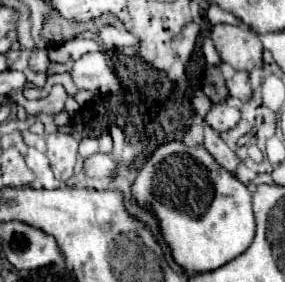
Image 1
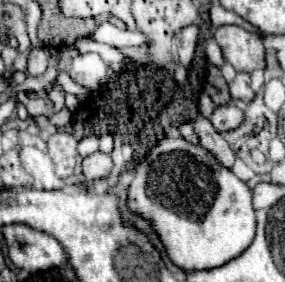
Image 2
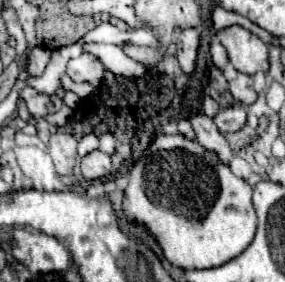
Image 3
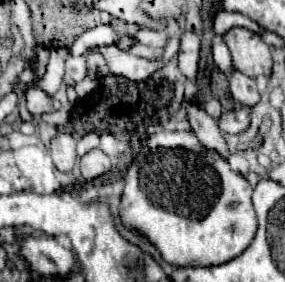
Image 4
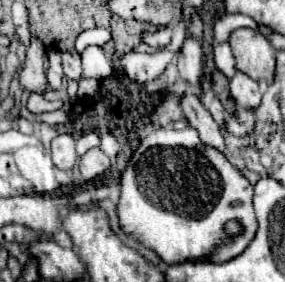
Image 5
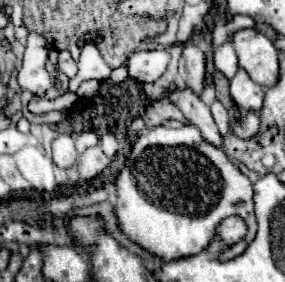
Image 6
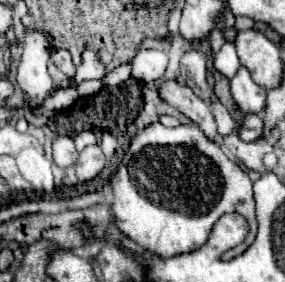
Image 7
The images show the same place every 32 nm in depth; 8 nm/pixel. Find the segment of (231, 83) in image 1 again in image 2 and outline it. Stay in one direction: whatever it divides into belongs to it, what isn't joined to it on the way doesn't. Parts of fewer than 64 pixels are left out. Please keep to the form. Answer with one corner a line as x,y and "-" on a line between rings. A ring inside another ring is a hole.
238,72
236,78
228,86
230,86
230,94
234,100
242,100
244,104
254,100
254,90
250,88
250,74

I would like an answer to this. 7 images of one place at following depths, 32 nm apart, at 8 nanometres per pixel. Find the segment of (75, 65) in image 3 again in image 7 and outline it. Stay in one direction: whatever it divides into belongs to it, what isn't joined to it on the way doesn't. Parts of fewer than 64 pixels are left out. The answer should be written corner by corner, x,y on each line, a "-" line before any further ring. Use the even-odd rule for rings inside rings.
64,48
52,52
52,62
54,62
54,66
56,66
58,70
62,70
66,76
72,76
72,74
76,72
76,66
72,64
70,54
68,54
68,50
64,50

